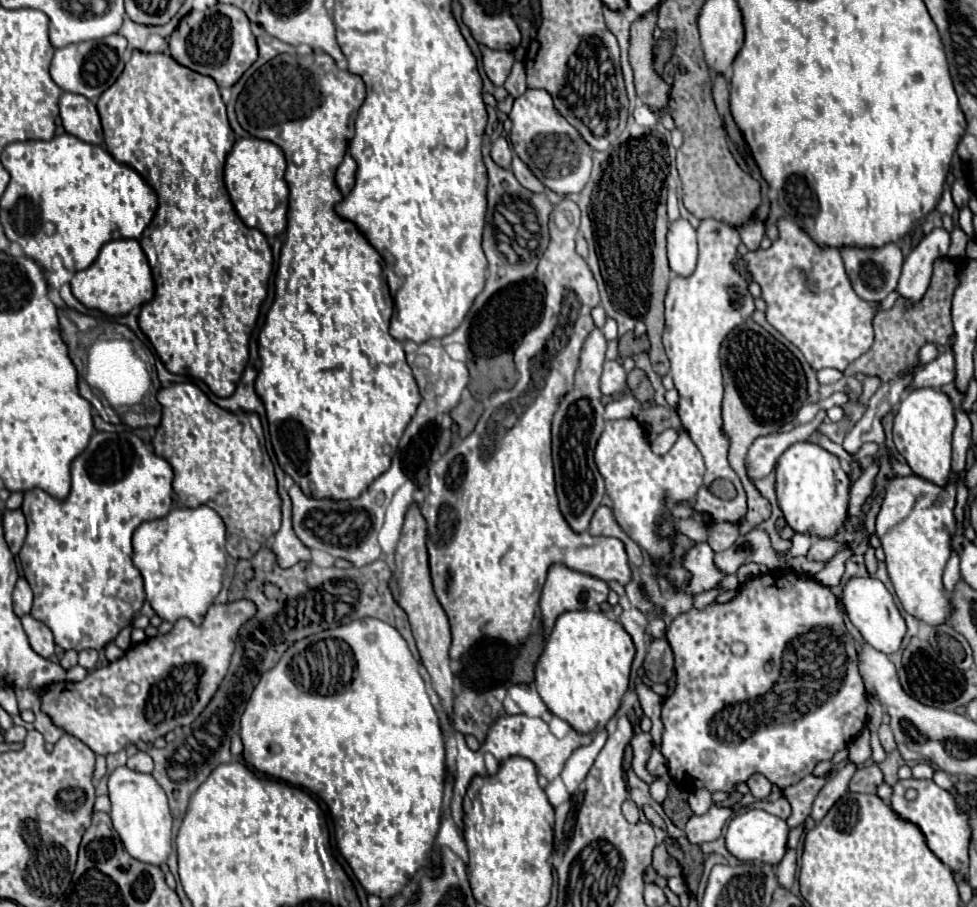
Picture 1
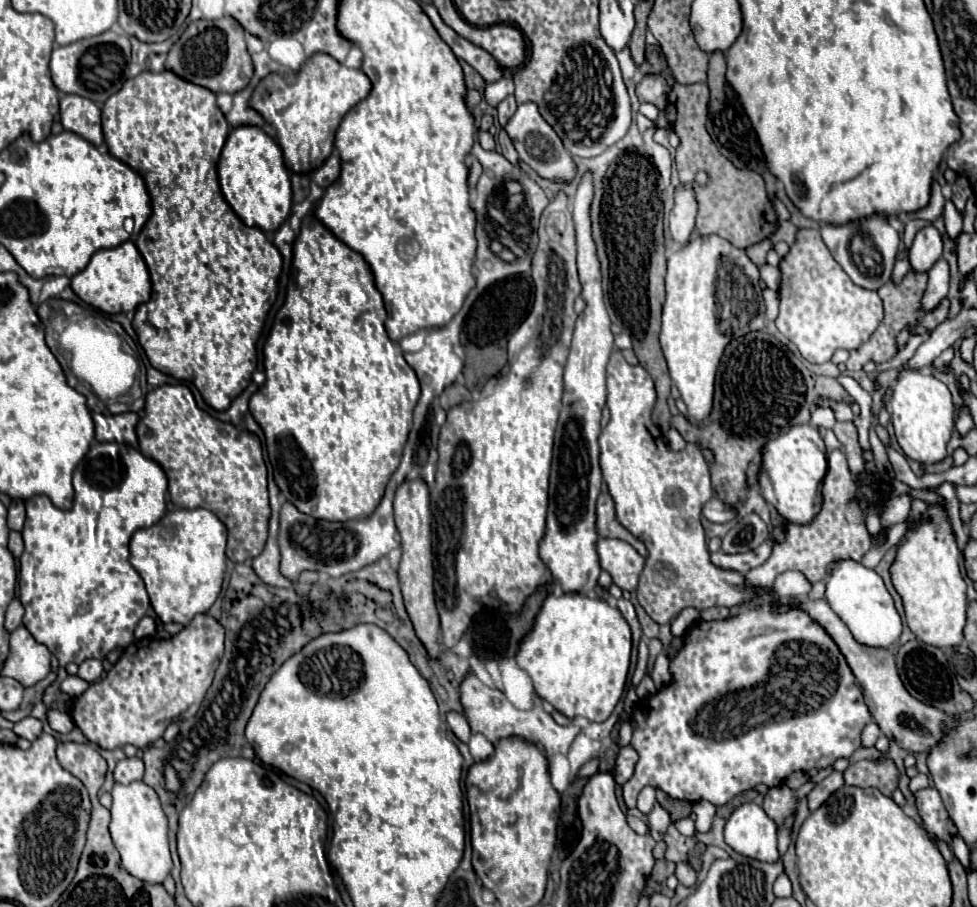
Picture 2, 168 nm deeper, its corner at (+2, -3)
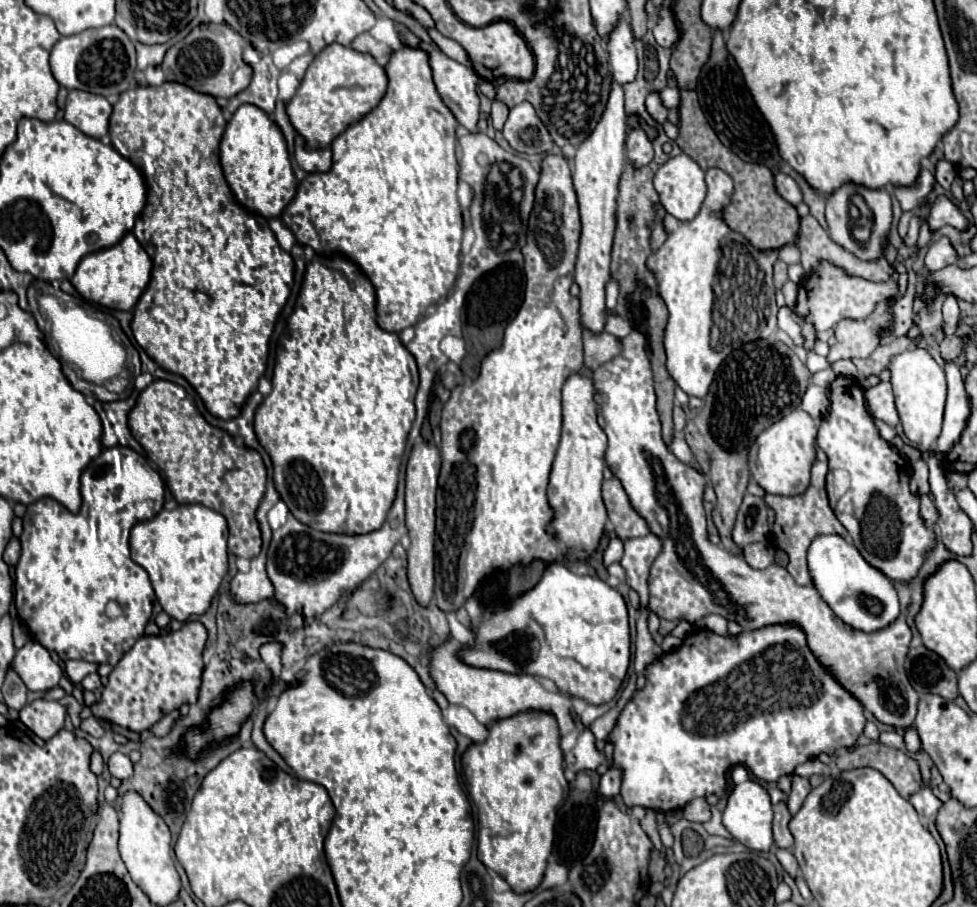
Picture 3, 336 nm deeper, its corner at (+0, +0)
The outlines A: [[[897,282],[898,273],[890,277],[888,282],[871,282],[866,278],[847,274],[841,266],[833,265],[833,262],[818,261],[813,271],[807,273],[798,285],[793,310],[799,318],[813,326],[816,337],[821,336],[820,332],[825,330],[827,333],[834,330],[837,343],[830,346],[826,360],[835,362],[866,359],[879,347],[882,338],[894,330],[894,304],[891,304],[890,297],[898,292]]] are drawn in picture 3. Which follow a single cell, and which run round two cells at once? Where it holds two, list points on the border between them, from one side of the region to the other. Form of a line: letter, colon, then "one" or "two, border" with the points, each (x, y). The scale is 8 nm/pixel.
A: two, border (889, 297), (883, 299), (867, 317), (859, 320), (845, 318), (834, 329)

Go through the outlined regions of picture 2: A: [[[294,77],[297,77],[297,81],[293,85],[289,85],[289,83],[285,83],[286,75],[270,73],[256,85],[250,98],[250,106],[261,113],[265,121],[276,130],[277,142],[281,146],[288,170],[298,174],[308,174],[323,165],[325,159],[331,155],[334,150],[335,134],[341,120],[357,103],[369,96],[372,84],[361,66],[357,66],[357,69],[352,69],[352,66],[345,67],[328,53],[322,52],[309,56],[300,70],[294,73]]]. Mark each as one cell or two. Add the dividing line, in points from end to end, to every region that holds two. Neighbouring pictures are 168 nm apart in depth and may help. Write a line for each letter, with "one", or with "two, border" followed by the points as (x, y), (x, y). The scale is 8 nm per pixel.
A: one

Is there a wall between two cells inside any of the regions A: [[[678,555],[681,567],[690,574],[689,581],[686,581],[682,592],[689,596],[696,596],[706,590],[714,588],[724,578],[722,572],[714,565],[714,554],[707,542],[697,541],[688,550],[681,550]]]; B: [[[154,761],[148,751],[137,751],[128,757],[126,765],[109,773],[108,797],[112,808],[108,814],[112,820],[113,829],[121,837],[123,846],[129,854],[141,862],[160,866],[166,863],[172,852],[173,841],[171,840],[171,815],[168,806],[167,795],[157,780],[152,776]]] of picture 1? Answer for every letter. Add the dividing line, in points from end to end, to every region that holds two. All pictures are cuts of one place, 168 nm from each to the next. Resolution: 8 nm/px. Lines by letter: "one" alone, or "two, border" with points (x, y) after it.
A: one
B: two, border (126, 765), (137, 771), (151, 773)

